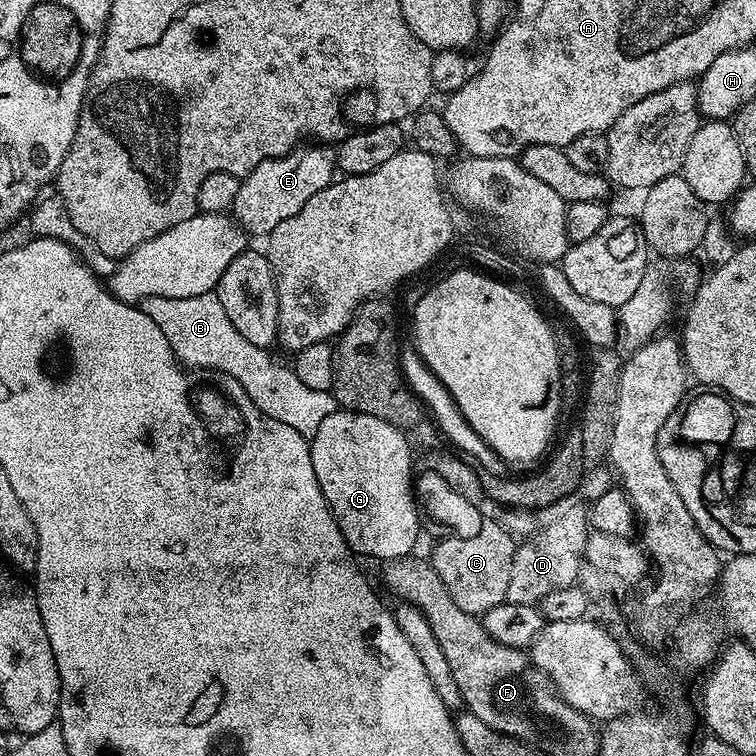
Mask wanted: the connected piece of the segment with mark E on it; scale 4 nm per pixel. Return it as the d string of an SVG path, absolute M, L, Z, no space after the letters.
M312 142L307 146L293 148L285 156L270 158L258 166L250 175L240 181L238 198L234 198L230 209L237 224L249 234L261 232L267 234L278 226L278 222L286 222L286 218L298 214L318 190L331 184L337 175L336 158L331 147L320 142Z

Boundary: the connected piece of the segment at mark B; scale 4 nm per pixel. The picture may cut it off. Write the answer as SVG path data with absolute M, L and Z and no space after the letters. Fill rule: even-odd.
M212 292L194 298L158 298L157 296L146 298L142 301L142 310L154 322L154 326L158 326L162 334L166 334L166 342L170 342L177 361L181 365L189 369L190 367L209 368L220 376L235 378L242 385L242 390L250 394L250 402L254 402L254 406L258 406L262 414L270 414L270 418L275 418L276 421L283 422L285 426L298 430L298 434L311 438L318 430L318 426L322 426L322 421L330 418L330 414L338 410L336 398L331 391L313 390L311 386L304 385L298 378L298 374L294 374L291 366L287 363L279 364L271 356L273 353L269 349L254 346L254 342L242 338L242 334L238 334L236 327L231 324L226 310L222 310L222 302L218 302L218 298Z

